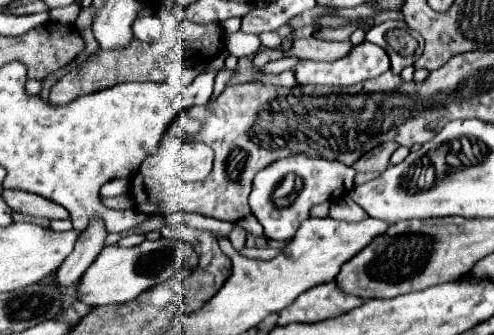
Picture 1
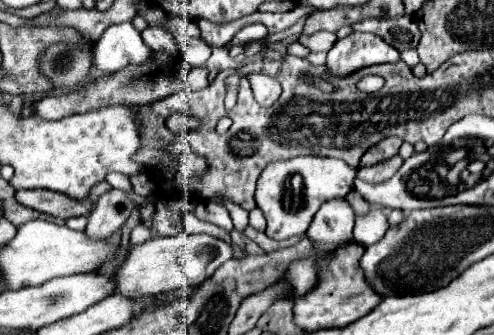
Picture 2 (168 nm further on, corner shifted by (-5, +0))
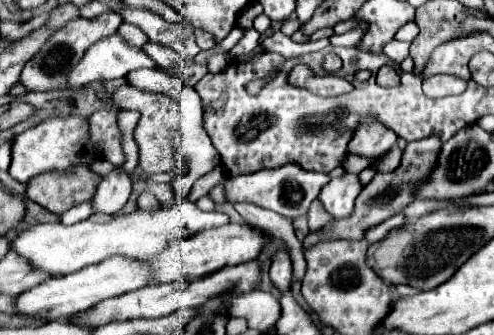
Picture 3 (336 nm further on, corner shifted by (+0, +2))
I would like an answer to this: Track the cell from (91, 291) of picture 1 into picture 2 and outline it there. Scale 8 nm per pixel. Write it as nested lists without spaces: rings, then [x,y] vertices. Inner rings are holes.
[[[182,230],[180,234],[170,238],[150,238],[148,242],[134,246],[128,258],[118,266],[114,274],[116,278],[114,294],[136,298],[136,296],[166,294],[170,290],[178,290],[186,286],[196,288],[232,256],[234,252],[228,242],[208,234],[188,234],[186,230]]]

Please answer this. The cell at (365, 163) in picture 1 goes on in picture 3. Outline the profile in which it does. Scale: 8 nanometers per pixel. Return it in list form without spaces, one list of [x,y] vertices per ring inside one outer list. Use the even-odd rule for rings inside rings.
[[[365,118],[363,124],[355,130],[355,136],[351,138],[349,152],[363,158],[379,158],[383,156],[393,144],[397,142],[397,134],[385,128],[383,124],[375,122],[373,118]]]

